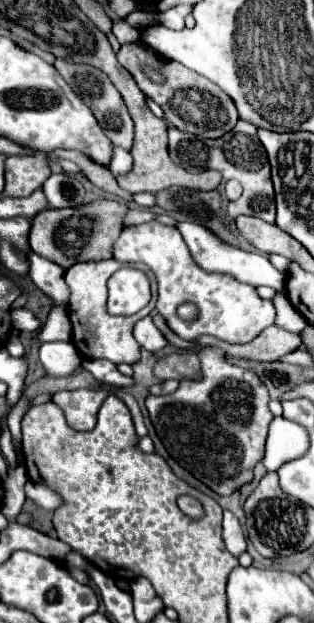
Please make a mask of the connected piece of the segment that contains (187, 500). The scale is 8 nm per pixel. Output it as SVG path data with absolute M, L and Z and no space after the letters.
M181 496L181 498L179 498L179 508L181 508L187 516L191 516L191 518L203 516L201 504L199 504L195 498L191 498L191 496Z

